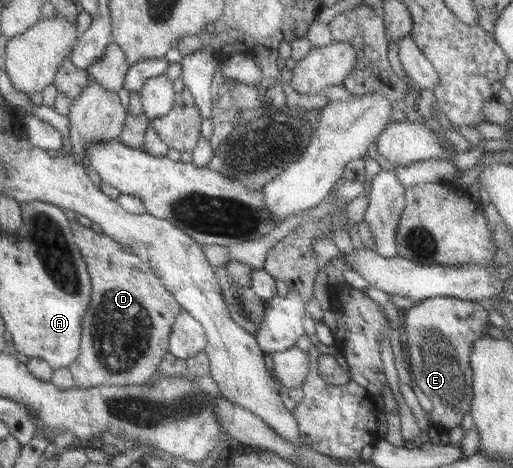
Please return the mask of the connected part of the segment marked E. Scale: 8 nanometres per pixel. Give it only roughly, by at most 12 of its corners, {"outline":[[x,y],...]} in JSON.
{"outline":[[433,297],[405,309],[415,395],[447,433],[468,413],[484,304]]}

